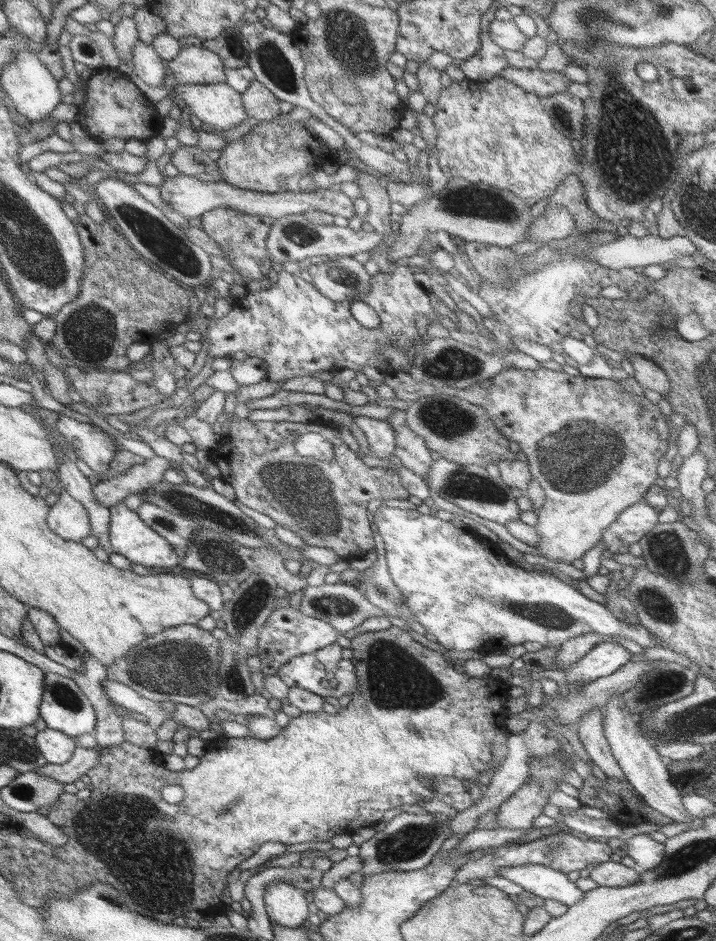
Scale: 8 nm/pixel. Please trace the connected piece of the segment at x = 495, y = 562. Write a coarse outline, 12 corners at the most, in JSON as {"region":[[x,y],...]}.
{"region":[[382,505],[388,572],[440,650],[659,646],[473,531]]}

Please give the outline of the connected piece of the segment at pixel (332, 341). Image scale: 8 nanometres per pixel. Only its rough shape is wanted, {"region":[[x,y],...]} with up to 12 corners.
{"region":[[402,258],[356,296],[363,327],[299,274],[213,319],[208,358],[258,357],[284,382],[372,366],[408,373],[440,314]]}

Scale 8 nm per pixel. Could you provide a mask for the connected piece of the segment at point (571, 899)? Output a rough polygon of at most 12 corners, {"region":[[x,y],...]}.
{"region":[[538,864],[503,868],[507,878],[566,907],[585,895],[565,874]]}

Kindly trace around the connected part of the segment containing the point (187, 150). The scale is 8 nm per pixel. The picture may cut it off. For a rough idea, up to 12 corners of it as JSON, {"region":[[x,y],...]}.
{"region":[[178,147],[170,163],[179,174],[222,182],[216,162],[198,147]]}

